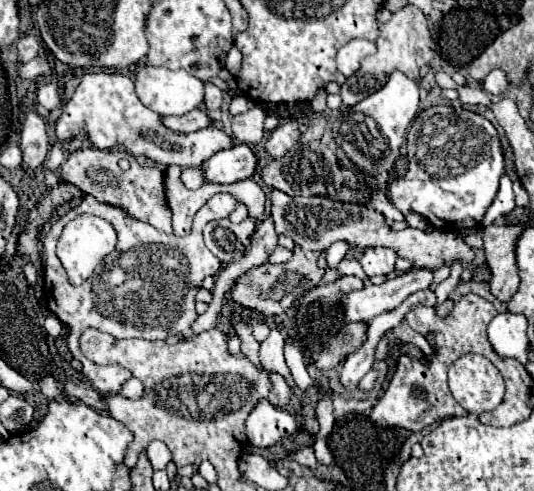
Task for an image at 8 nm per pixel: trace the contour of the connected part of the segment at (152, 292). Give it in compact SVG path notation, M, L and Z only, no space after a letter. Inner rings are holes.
M217 193L197 211L193 229L185 237L157 231L151 223L131 217L121 207L99 203L91 195L87 195L79 207L71 209L67 215L63 215L57 223L51 225L49 233L43 239L45 291L55 301L55 307L53 307L55 317L69 327L69 337L67 337L69 351L73 353L75 359L83 363L83 375L99 393L105 393L105 395L119 393L119 387L131 377L131 371L119 365L97 365L89 361L79 349L81 333L87 327L93 327L119 339L165 339L169 333L183 333L185 337L191 337L193 333L189 325L197 319L195 289L201 287L201 281L207 275L217 275L219 269L223 267L223 263L205 247L201 231L209 221L229 217L235 205L237 201L229 193ZM81 213L97 215L109 221L115 227L119 241L113 255L109 255L109 259L105 259L101 267L97 267L97 271L93 273L93 279L87 279L81 287L73 287L67 281L65 269L55 255L55 243L65 223L69 223L73 217Z

